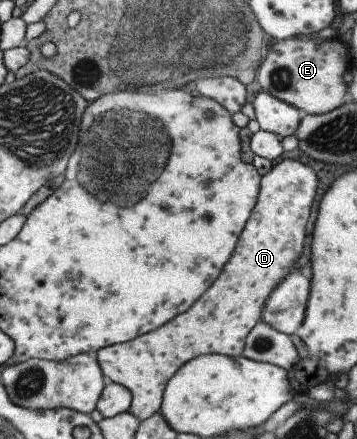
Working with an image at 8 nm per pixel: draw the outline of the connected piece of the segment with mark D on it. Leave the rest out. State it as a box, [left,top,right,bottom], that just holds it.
[92,158,317,422]

